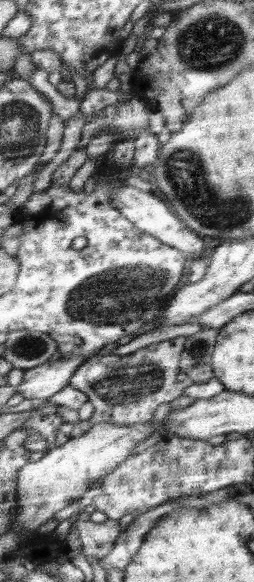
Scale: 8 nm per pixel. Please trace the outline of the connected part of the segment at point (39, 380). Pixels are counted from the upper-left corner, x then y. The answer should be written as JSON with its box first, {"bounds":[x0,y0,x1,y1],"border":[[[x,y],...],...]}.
{"bounds":[17,357,89,400],"border":[[[89,357],[61,358],[55,363],[34,367],[24,373],[24,379],[17,387],[17,392],[28,400],[51,400],[54,395],[70,386],[72,378],[76,376],[76,371],[89,359]]]}

